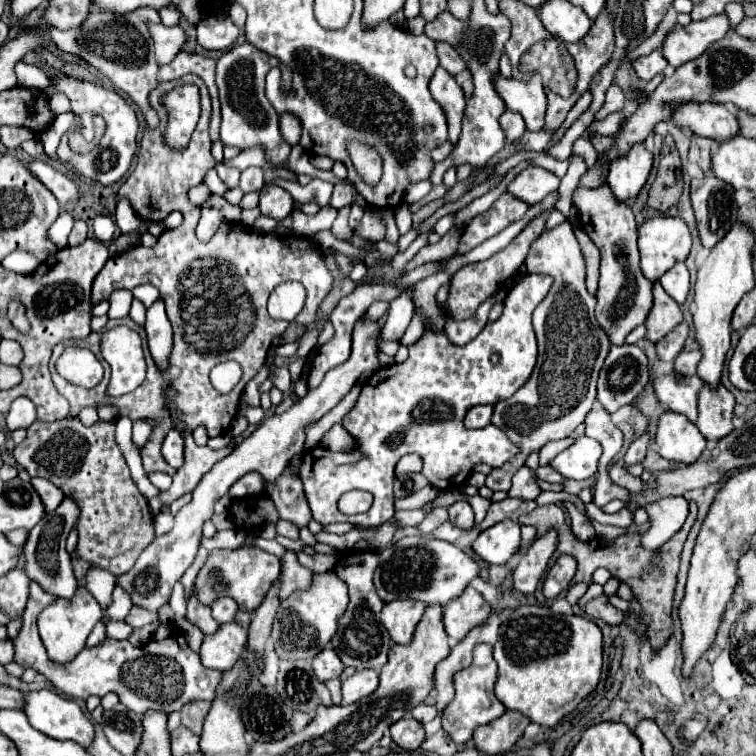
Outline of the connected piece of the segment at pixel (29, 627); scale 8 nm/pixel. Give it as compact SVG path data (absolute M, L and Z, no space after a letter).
M30 582L30 596L26 612L22 616L24 626L14 638L14 662L46 676L62 694L70 698L88 698L96 694L102 698L108 692L116 692L120 696L120 702L136 714L144 714L144 710L168 710L170 714L192 700L212 700L216 696L222 672L202 666L200 656L188 648L184 632L178 626L170 628L166 624L160 624L156 636L144 646L132 646L128 640L108 640L108 644L112 644L110 660L102 660L100 646L96 646L84 648L68 664L52 662L46 656L46 650L36 632L36 618L48 604L52 604L52 600L56 598L44 594L44 590L36 582Z

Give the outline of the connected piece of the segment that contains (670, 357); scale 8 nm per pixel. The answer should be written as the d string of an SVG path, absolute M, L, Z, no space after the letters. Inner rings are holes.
M682 322L680 326L676 326L676 330L672 330L672 334L668 334L668 338L664 338L664 340L660 340L656 344L658 358L664 360L664 362L674 362L676 356L684 348L684 342L688 338L688 332L690 332L690 326L686 322Z

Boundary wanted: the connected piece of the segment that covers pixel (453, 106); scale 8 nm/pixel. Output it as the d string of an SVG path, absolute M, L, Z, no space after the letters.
M436 68L434 76L430 80L430 92L432 92L432 98L442 106L442 110L446 114L446 120L448 120L448 140L452 144L456 144L458 136L460 136L464 106L466 106L464 92L456 84L456 80L444 68Z

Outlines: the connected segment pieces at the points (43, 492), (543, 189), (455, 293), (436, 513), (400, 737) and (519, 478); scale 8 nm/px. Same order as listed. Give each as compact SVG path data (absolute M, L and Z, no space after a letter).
M32 478L32 486L36 488L36 492L46 508L46 514L54 512L60 506L60 502L64 500L64 494L60 494L60 490L56 490L56 486L52 486L52 482L48 482L44 478Z
M526 168L508 186L510 194L516 194L530 206L540 202L554 190L558 190L558 176L544 168Z
M544 216L534 218L504 250L496 252L494 256L490 256L488 260L482 262L474 262L474 264L466 264L462 266L450 281L450 291L448 295L448 312L452 318L468 318L474 314L474 310L488 300L490 296L494 296L498 292L498 287L512 276L512 272L524 262L528 250L530 250L530 242L536 240L536 236L540 236L544 230Z
M436 508L436 510L432 510L430 514L426 514L426 518L424 518L424 522L418 526L424 534L430 534L436 526L440 526L440 524L444 524L448 520L448 510L446 508Z
M406 716L390 726L392 740L404 750L416 750L424 742L424 726L414 718Z
M522 466L512 480L512 488L508 496L522 500L536 500L540 492L542 492L540 486L536 486L536 474L528 466Z

